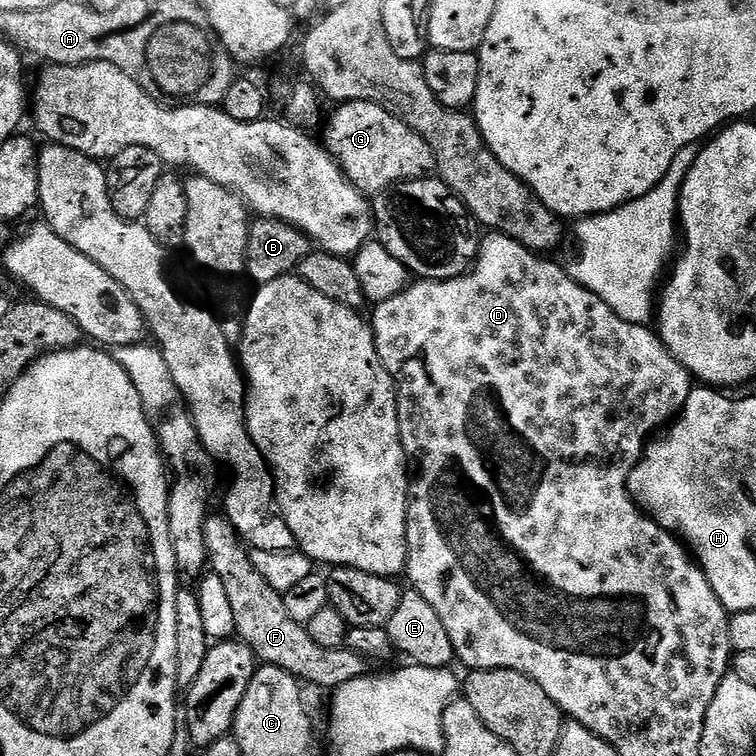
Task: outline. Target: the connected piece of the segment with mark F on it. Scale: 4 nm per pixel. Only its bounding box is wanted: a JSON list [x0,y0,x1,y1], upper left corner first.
[203,515,365,690]

